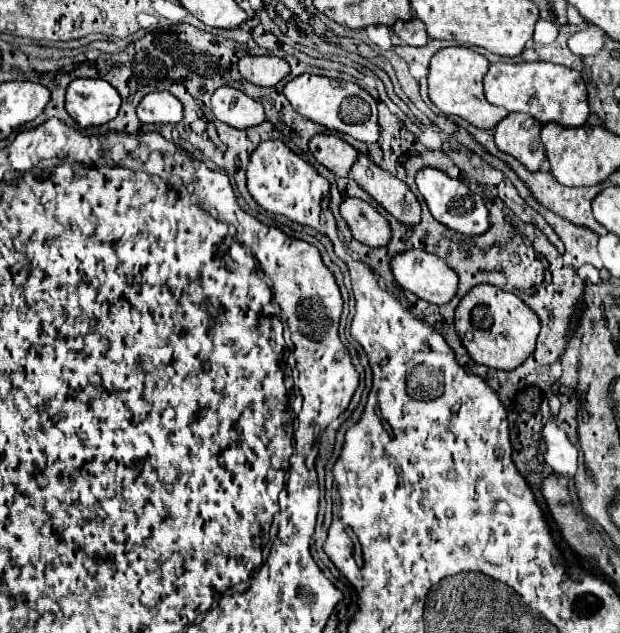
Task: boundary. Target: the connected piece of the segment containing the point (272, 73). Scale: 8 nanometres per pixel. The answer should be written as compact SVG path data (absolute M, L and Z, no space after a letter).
M244 56L238 70L250 84L276 86L290 72L290 66L276 56Z

